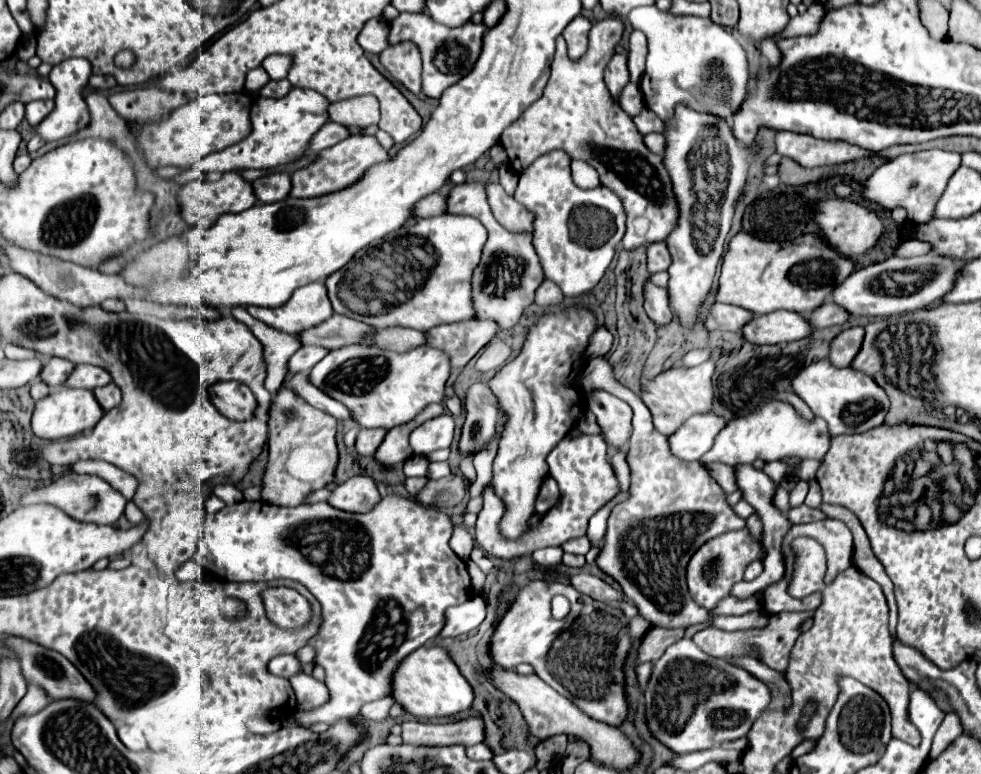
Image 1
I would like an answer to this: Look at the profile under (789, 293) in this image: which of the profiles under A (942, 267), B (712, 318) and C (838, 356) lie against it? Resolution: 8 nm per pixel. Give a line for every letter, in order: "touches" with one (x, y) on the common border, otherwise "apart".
A: touches (843, 282)
B: touches (736, 305)
C: apart

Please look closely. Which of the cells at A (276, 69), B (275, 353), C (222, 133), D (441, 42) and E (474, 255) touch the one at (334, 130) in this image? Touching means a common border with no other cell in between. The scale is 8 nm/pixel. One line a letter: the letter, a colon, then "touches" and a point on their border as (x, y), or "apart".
A: apart
B: apart
C: apart
D: apart
E: apart

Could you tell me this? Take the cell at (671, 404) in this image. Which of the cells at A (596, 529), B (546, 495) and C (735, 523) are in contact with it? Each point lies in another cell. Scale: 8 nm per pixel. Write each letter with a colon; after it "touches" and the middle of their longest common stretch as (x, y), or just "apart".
A: apart
B: apart
C: touches (652, 417)

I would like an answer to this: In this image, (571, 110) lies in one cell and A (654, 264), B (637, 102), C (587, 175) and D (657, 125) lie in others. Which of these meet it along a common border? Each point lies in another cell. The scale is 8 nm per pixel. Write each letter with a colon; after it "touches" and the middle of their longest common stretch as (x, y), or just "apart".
A: touches (655, 242)
B: touches (624, 110)
C: touches (589, 165)
D: touches (637, 126)

